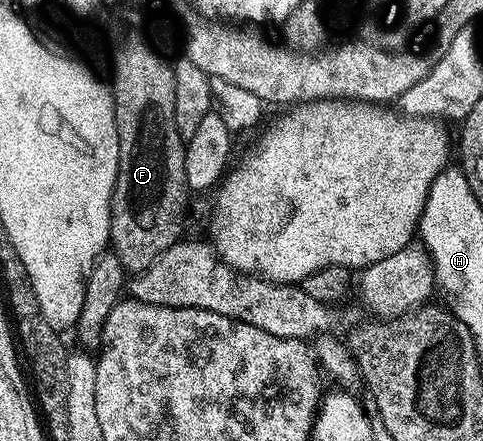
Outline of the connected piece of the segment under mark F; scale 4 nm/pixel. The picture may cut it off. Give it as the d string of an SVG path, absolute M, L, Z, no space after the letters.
M145 47L117 55L117 107L145 107L145 111L133 111L133 115L117 111L117 115L121 115L124 140L119 145L119 169L117 183L113 187L109 238L112 250L129 273L145 271L179 239L175 227L182 224L187 211L185 202L191 198L185 168L186 140L173 131L173 75L169 75L169 67L165 67L168 61L161 63L161 53L145 51Z

